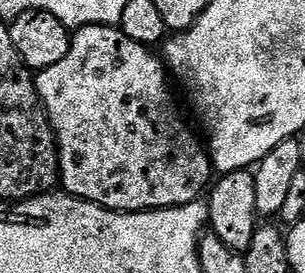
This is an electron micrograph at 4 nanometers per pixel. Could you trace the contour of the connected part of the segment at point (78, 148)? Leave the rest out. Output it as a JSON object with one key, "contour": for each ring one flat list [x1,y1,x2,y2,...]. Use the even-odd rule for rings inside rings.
{"contour":[[89,24,71,35,68,54,64,54,56,66,37,73,38,96,58,139,60,184,78,200,87,200,113,212,152,212,156,208,191,204,211,183,212,165,207,149,178,117,178,108,170,93,168,69,150,52,153,51,147,45,132,42,121,27]]}

